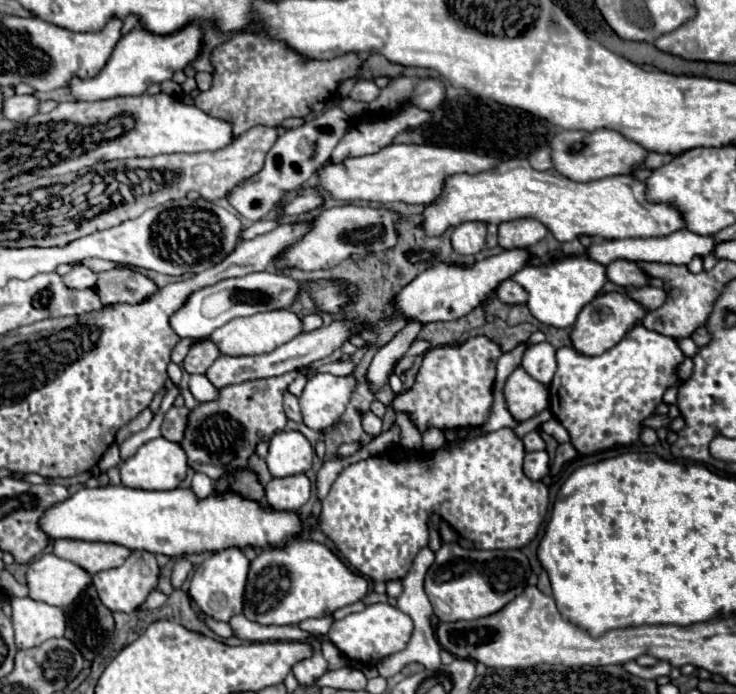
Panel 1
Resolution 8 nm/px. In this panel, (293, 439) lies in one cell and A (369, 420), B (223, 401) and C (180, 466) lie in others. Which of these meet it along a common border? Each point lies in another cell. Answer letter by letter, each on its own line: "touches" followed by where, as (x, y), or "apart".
A: apart
B: touches (275, 432)
C: apart

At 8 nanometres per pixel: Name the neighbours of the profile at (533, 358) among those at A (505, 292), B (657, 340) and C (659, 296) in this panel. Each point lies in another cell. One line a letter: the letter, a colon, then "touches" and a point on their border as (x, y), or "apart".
A: apart
B: touches (555, 370)
C: apart

